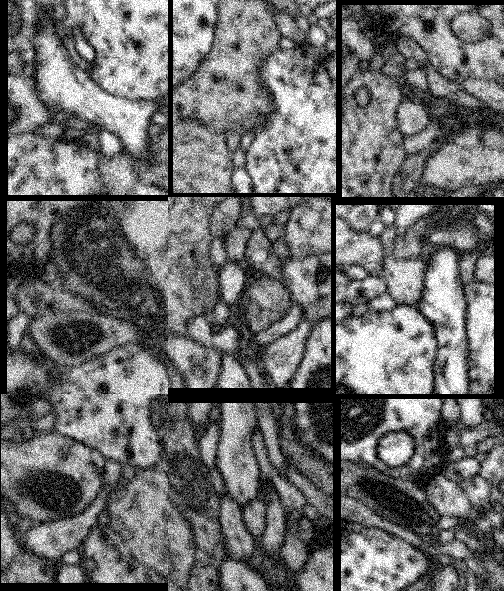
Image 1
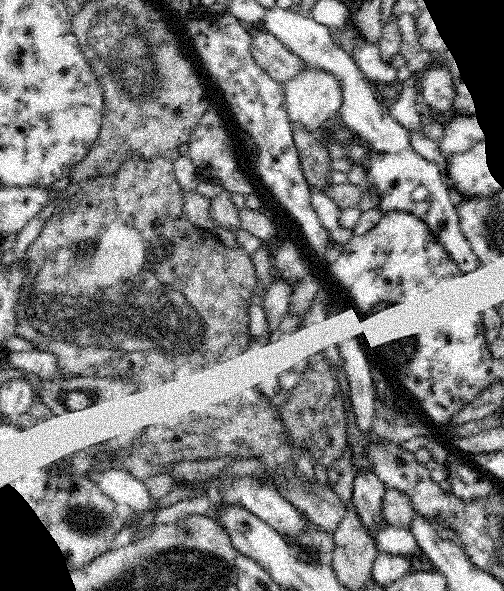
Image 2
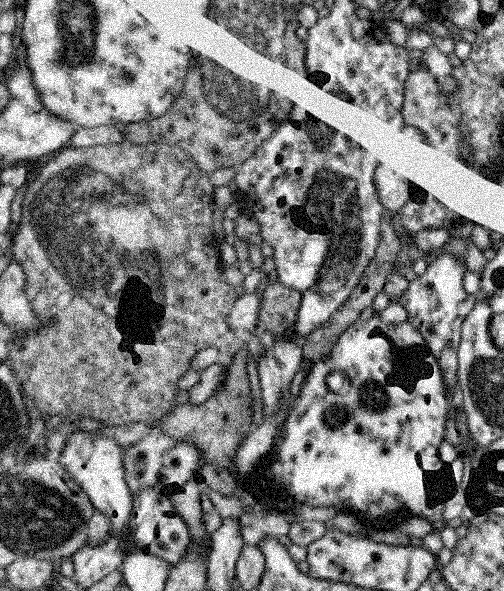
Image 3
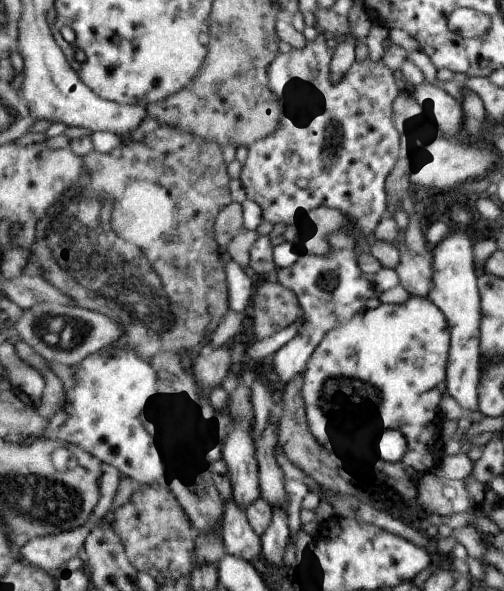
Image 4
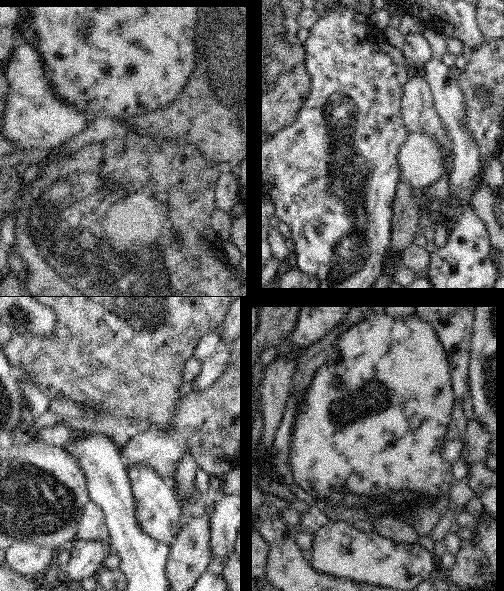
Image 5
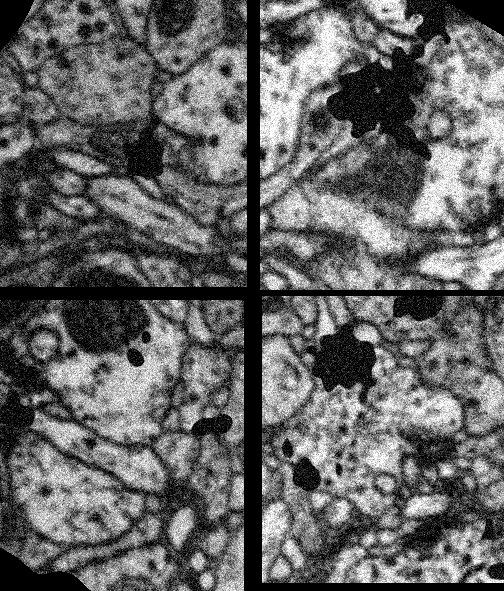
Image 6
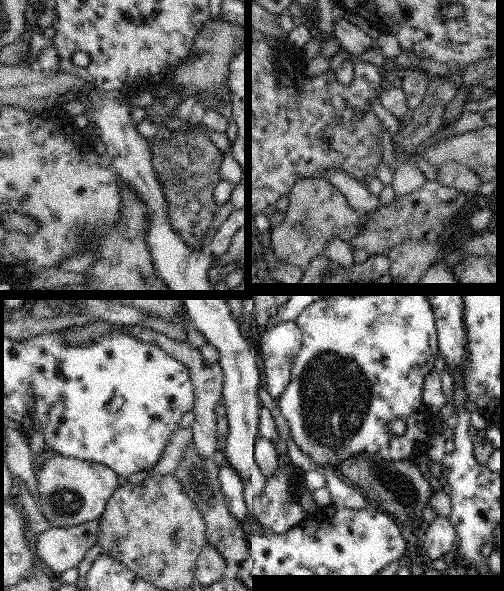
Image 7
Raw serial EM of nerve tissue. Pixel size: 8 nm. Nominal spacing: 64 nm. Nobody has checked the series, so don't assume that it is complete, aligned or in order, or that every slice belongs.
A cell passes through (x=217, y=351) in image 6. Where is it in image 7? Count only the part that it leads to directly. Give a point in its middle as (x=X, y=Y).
(x=375, y=267)

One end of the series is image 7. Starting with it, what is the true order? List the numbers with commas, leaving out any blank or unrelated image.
7, 6, 1, 4, 2, 5, 3

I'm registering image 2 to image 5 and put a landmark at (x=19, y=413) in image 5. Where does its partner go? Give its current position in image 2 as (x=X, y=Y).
(x=130, y=513)

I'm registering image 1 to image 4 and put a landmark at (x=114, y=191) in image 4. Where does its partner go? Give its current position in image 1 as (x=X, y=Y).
(x=121, y=189)

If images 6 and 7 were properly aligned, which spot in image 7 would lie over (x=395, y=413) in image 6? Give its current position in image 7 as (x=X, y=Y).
(x=281, y=103)

